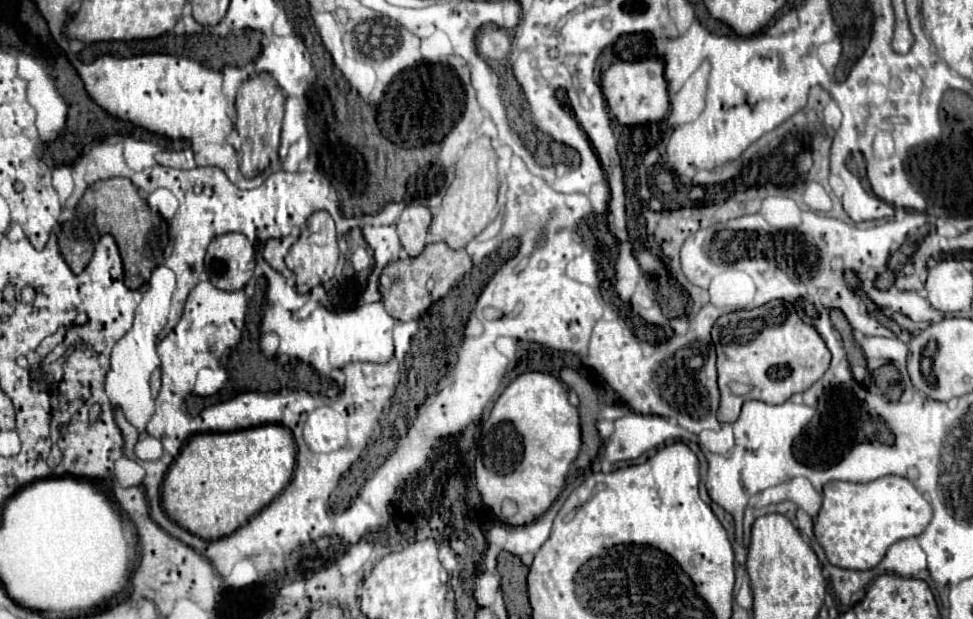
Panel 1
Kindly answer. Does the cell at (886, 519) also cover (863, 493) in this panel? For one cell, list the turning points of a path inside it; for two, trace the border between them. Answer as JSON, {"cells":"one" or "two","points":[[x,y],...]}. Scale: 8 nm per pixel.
{"cells":"one","points":[[885,518],[877,504]]}

